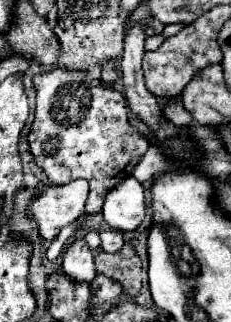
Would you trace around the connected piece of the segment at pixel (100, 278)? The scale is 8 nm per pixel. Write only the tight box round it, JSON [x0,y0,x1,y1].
[93,274,121,306]

